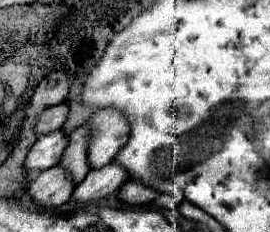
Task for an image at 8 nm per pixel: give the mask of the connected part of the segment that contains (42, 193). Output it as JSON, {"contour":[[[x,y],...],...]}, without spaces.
{"contour":[[[52,166],[42,170],[36,180],[30,184],[32,198],[42,206],[60,206],[64,204],[74,192],[74,182],[66,168]]]}

